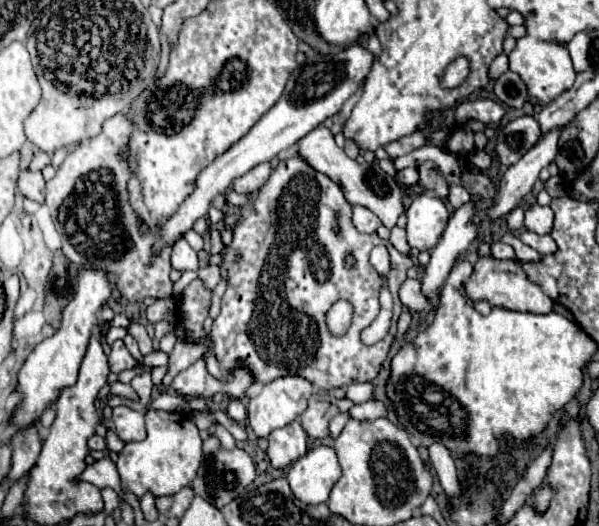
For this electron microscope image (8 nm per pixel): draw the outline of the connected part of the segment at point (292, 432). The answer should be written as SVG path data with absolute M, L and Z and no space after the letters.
M300 420L290 422L284 428L276 428L268 436L268 456L274 468L284 468L304 456L308 450L308 434L302 428Z

